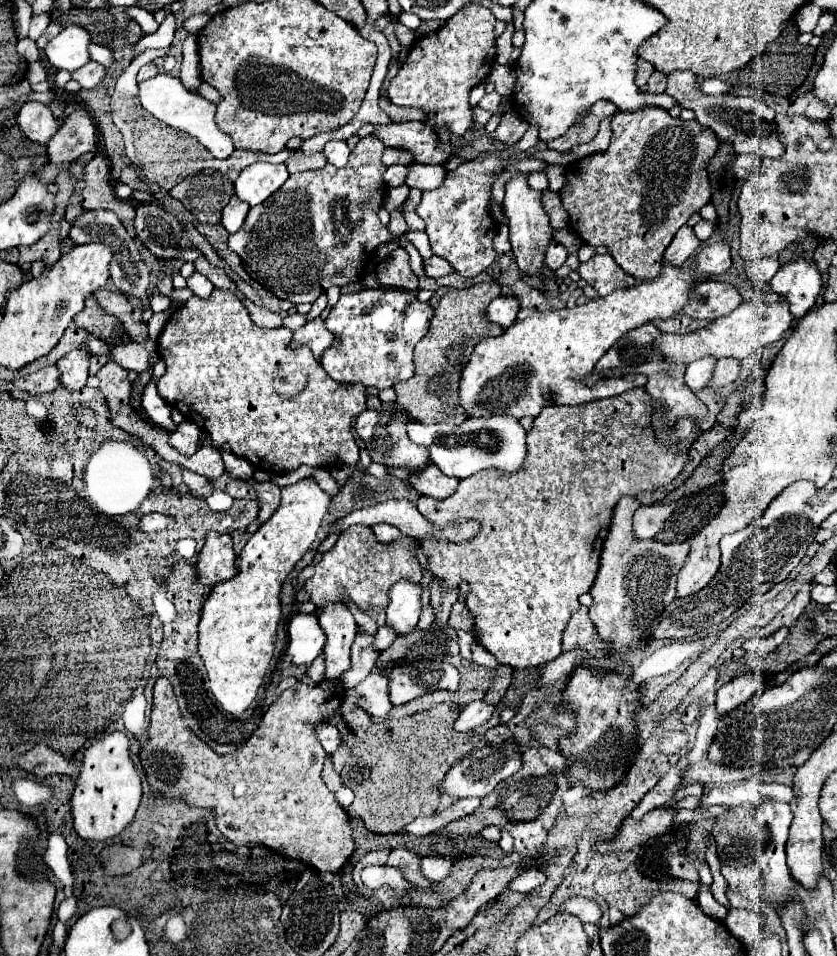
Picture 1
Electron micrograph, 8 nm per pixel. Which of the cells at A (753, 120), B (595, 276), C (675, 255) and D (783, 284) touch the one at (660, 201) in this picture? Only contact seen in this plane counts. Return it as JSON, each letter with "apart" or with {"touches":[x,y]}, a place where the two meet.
{"A":{"touches":[704,125]},"B":{"touches":[622,267]},"C":{"touches":[670,242]},"D":"apart"}

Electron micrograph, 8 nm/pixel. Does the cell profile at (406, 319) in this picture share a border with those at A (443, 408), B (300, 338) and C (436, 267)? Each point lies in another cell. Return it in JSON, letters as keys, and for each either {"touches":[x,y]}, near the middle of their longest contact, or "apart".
{"A":{"touches":[416,344]},"B":{"touches":[334,335]},"C":"apart"}

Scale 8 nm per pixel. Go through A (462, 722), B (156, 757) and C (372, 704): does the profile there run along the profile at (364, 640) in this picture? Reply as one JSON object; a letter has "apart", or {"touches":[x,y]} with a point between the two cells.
{"A":"apart","B":{"touches":[343,683]},"C":{"touches":[363,679]}}

